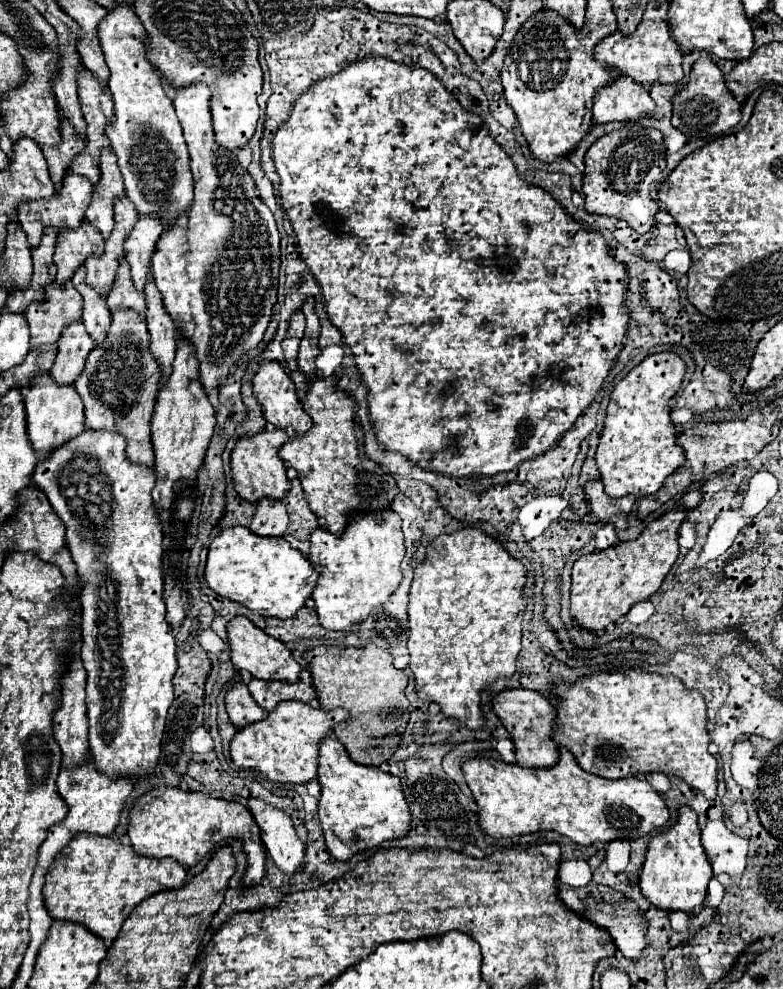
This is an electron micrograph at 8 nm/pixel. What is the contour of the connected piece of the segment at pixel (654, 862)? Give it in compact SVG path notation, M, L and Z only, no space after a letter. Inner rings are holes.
M688 806L680 808L678 820L672 828L652 836L646 852L646 860L640 872L640 888L646 900L662 910L682 910L692 914L696 906L702 906L706 898L708 880L712 878L712 868L708 856L700 842L700 828L696 824L696 814Z

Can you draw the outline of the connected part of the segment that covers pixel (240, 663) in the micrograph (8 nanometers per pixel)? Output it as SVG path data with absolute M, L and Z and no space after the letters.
M236 616L228 622L228 644L230 644L230 660L234 668L248 670L254 678L262 680L282 680L282 682L298 682L300 674L300 664L292 658L290 650L278 642L276 638L268 636L266 632L258 630L246 616Z

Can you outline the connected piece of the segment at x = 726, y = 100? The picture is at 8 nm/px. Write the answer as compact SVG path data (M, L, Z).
M698 58L692 66L688 84L672 98L672 126L682 130L690 140L708 140L728 134L742 118L740 104L724 84L722 70L710 58Z

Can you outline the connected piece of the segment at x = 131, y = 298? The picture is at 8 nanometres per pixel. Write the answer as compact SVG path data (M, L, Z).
M126 260L120 262L118 272L116 272L116 280L108 292L108 308L114 310L118 306L126 306L132 310L138 310L140 314L144 314L146 306L144 306L144 294L134 288L134 282L130 278L130 266Z

